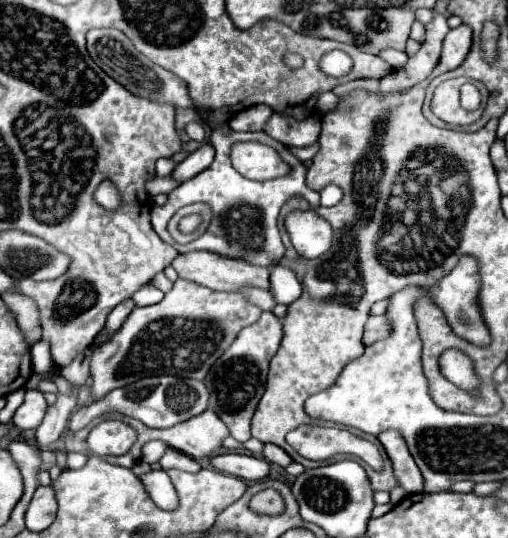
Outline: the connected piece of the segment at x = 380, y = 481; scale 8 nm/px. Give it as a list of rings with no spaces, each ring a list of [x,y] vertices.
[[[383,455],[383,461],[385,461],[385,467],[383,467],[381,475],[369,475],[373,491],[391,491],[397,487],[397,479],[393,475],[393,467],[391,467],[389,457]]]

